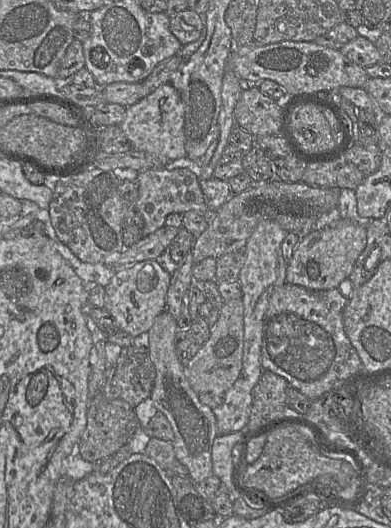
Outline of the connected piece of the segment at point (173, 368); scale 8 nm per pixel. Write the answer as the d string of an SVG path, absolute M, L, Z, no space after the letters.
M167 310L154 320L153 326L144 337L150 359L155 368L155 379L150 394L152 406L165 415L173 433L176 459L188 469L188 477L199 483L213 474L211 452L218 436L216 417L212 409L200 402L198 394L191 388L184 375L184 366L175 351L175 337L178 332L177 319Z

